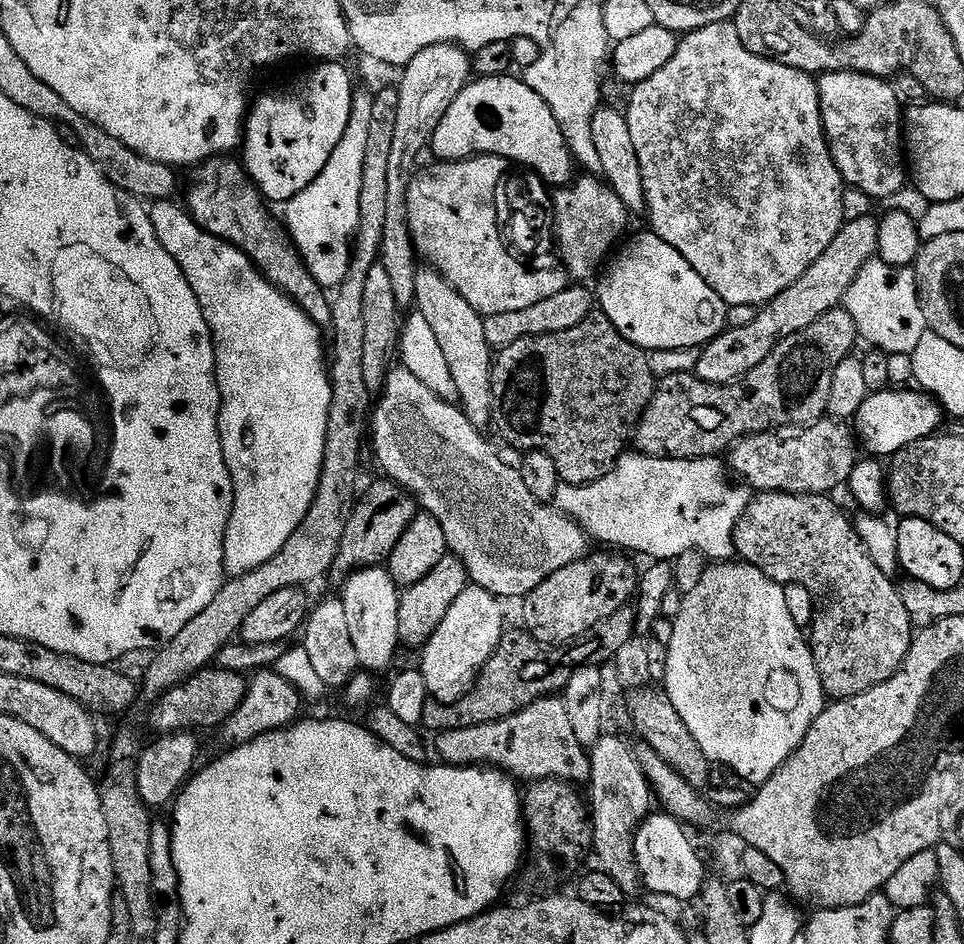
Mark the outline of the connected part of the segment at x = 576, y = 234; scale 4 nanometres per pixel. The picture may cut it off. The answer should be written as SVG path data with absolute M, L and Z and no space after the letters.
M587 174L581 177L581 180L580 177L573 179L571 184L561 187L557 191L560 193L555 193L554 236L564 271L573 281L588 282L584 280L592 275L595 277L613 249L621 243L620 235L628 228L630 213L622 198L618 198L603 179Z

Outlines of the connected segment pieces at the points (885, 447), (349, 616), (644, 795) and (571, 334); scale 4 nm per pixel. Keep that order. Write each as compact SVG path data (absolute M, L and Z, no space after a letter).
M888 390L892 392L873 391L862 402L858 414L854 417L854 428L859 439L869 448L871 455L876 458L891 458L901 452L906 446L918 442L927 436L937 435L941 431L940 416L942 409L931 396L923 391Z
M387 567L361 568L343 581L347 628L350 629L351 641L357 662L363 671L369 674L384 672L396 656L396 648L401 647L398 634L398 606L401 589L390 578Z
M605 734L592 745L586 799L592 817L592 852L600 863L597 865L622 886L625 894L641 891L642 881L636 865L636 832L653 811L654 789L626 741Z
M602 314L587 316L578 326L558 334L527 336L495 353L492 366L492 424L521 453L544 452L554 460L565 484L593 484L625 455L636 425L656 393L658 378L650 370L649 353L634 346Z

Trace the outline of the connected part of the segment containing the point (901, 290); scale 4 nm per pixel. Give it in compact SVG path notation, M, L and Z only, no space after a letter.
M873 258L858 274L853 286L844 296L843 307L855 320L857 335L872 346L884 351L885 355L906 353L911 355L918 348L922 335L927 332L928 323L920 304L920 294L917 290L916 272L913 267L892 268L879 258Z

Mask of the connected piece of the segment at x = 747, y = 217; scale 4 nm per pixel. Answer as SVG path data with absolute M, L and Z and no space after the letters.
M725 22L711 24L700 28L697 32L689 32L679 41L677 52L662 70L658 70L650 78L631 89L632 97L628 100L626 115L630 126L630 138L634 141L634 151L638 154L638 166L642 166L642 186L646 190L646 217L650 230L662 238L662 242L670 242L698 274L722 298L725 304L734 307L750 307L759 309L769 304L782 290L794 286L822 254L826 254L826 246L834 242L846 221L842 214L842 194L845 182L838 166L834 166L834 158L828 149L828 139L822 126L822 110L820 109L820 86L817 77L810 72L794 70L790 66L782 66L782 62L774 62L762 58L758 54L750 54L746 46L742 46L742 38L738 38L735 23Z

